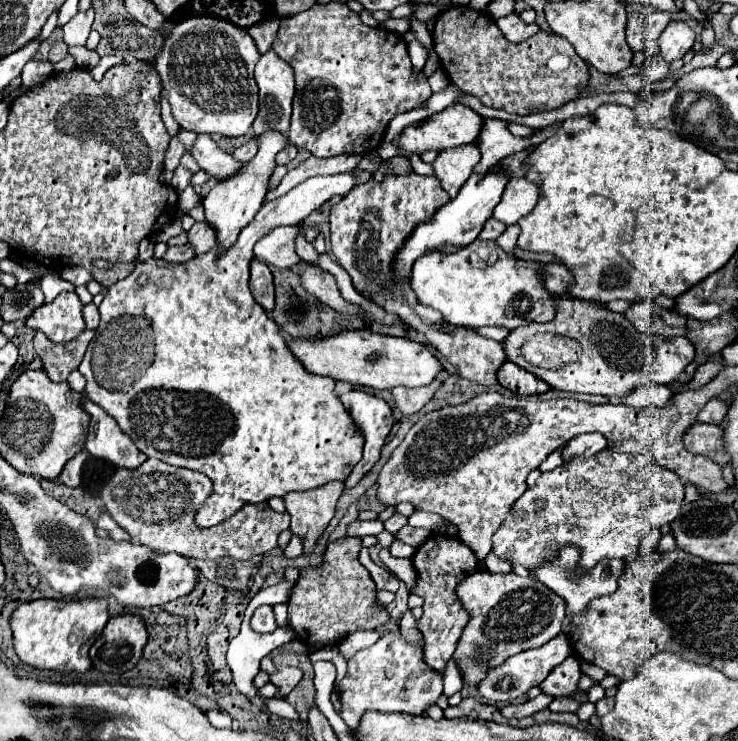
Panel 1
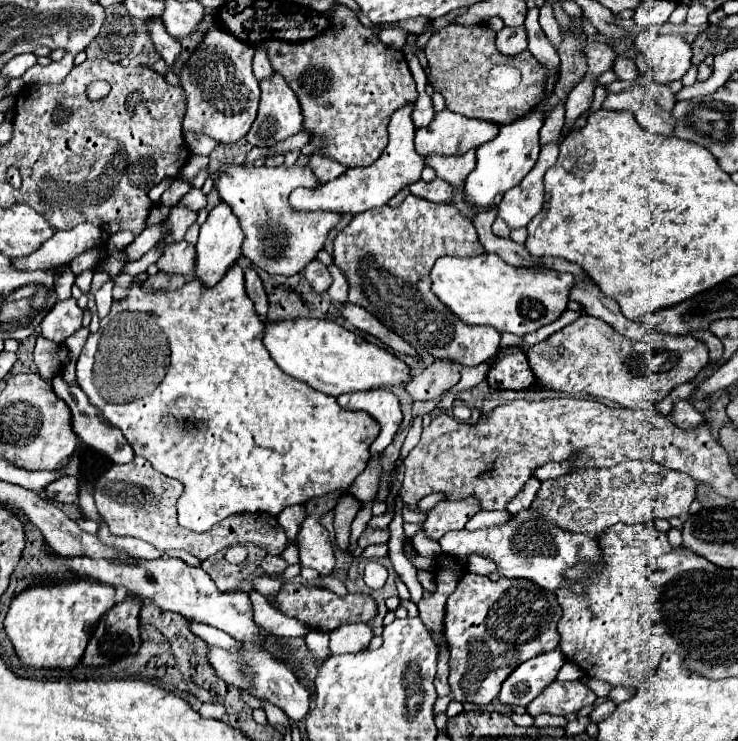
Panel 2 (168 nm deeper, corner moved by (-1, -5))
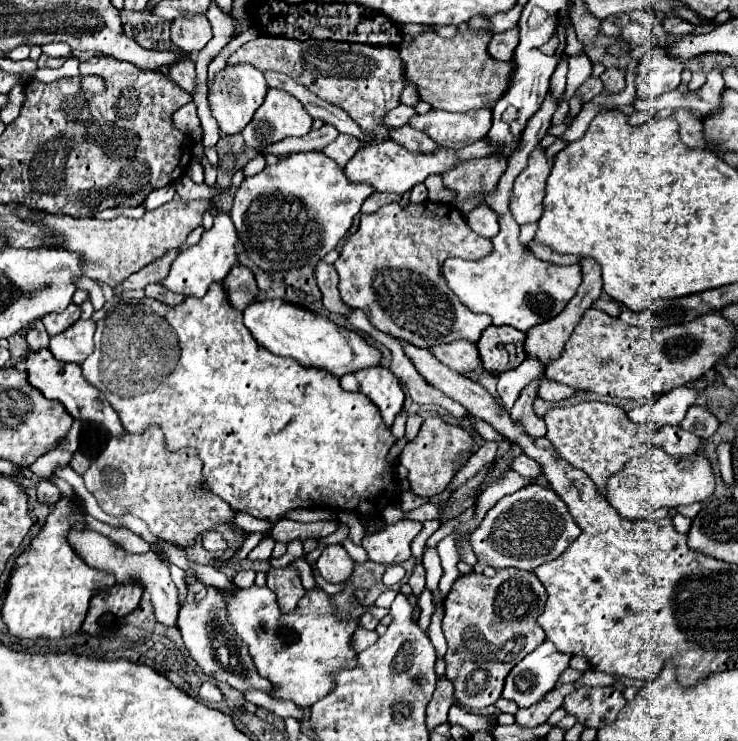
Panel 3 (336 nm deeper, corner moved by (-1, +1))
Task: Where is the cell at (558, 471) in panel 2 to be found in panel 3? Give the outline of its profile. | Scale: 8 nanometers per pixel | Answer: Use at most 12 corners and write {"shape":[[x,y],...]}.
{"shape":[[517,456],[511,468],[525,478],[539,478],[537,460]]}

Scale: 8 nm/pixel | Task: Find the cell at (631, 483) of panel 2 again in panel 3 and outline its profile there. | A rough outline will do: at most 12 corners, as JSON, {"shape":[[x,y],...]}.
{"shape":[[661,448],[629,460],[605,498],[627,520],[703,502],[715,488],[705,456]]}

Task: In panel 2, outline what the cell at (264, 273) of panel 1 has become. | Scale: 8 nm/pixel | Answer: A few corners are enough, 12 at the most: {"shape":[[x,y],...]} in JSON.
{"shape":[[253,268],[245,270],[245,292],[257,316],[267,316],[267,294]]}

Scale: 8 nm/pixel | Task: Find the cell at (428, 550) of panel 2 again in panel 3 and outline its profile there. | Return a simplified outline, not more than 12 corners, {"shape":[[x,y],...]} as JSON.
{"shape":[[426,547],[423,564],[433,604],[439,600],[439,578],[443,568],[435,547]]}

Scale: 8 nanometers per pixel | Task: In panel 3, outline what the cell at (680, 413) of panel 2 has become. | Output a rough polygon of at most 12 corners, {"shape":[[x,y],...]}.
{"shape":[[703,406],[687,410],[681,428],[709,438],[719,420]]}

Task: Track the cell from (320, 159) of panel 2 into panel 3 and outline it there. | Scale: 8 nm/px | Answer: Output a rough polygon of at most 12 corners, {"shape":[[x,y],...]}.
{"shape":[[339,134],[323,148],[339,168],[357,152],[357,138]]}

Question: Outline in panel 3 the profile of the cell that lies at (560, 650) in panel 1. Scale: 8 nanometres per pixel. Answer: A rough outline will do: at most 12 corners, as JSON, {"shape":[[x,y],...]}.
{"shape":[[545,640],[513,666],[501,696],[531,706],[557,686],[569,654]]}

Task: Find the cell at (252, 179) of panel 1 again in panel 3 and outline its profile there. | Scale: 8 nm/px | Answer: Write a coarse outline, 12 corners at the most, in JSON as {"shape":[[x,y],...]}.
{"shape":[[227,212],[197,246],[183,248],[161,284],[205,296],[237,262],[237,232]]}

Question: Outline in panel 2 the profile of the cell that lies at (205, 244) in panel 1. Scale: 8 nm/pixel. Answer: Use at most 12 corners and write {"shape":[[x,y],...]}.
{"shape":[[169,244],[155,264],[165,274],[191,278],[195,250]]}

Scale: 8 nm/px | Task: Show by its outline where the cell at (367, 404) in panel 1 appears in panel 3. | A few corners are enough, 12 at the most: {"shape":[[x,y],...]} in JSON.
{"shape":[[385,366],[343,376],[365,394],[387,426],[403,410],[399,380]]}

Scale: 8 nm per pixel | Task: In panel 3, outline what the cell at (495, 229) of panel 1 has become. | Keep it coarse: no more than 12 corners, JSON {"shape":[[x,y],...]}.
{"shape":[[489,206],[467,214],[471,230],[485,238],[499,232],[499,216]]}

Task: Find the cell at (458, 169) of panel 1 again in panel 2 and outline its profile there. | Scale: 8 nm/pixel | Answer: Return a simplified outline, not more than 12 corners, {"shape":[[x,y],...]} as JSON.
{"shape":[[435,178],[415,182],[411,194],[435,204],[449,202],[453,188]]}

